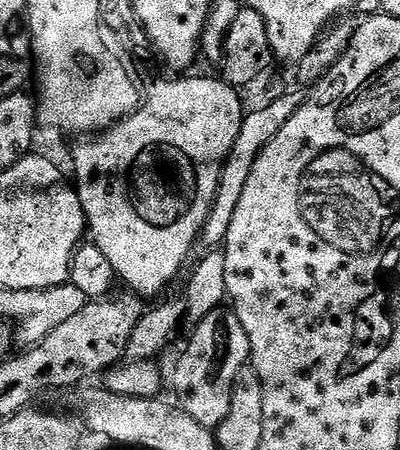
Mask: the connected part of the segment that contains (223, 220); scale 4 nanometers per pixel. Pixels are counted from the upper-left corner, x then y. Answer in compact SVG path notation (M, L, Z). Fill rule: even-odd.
M287 92L280 99L257 105L257 110L249 109L245 113L242 128L238 132L238 140L234 140L234 148L230 148L230 156L224 162L220 173L220 183L218 192L214 196L214 204L206 216L206 224L200 229L198 242L201 247L203 245L204 248L223 247L226 236L230 232L230 223L234 221L234 211L238 209L238 199L242 197L242 192L246 189L246 179L249 178L250 171L254 169L254 160L258 160L262 148L266 148L266 144L270 144L270 140L274 140L274 136L282 132L286 120L290 120L290 116L298 112L304 99L303 93Z

